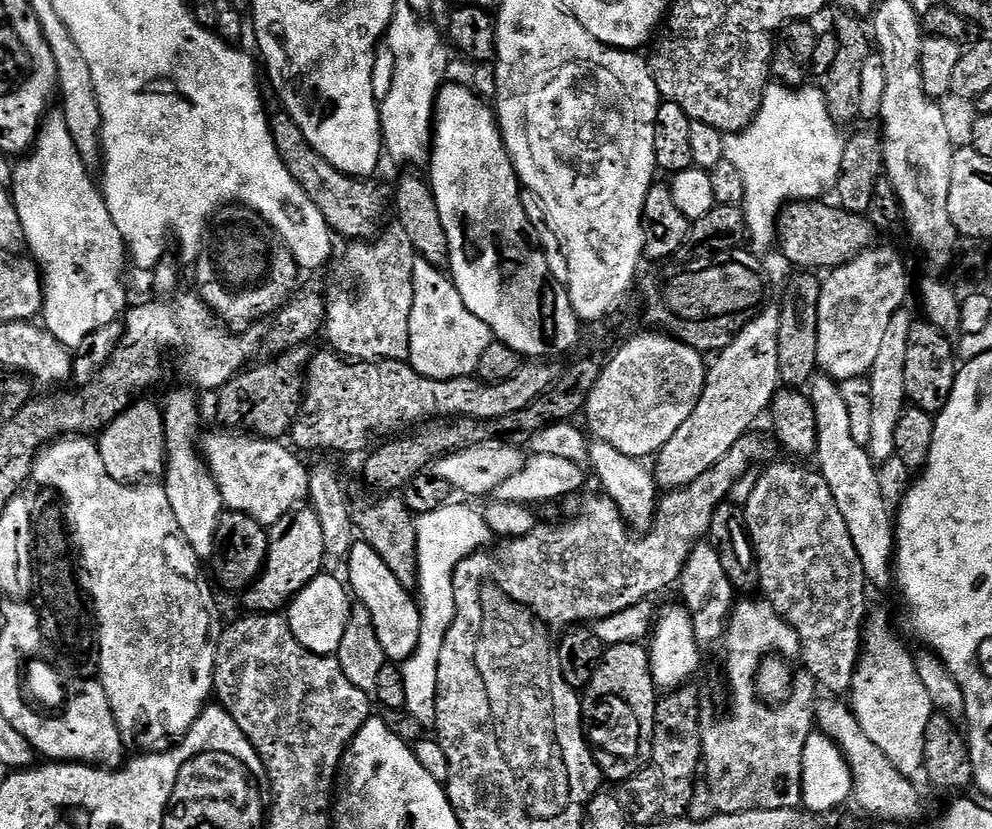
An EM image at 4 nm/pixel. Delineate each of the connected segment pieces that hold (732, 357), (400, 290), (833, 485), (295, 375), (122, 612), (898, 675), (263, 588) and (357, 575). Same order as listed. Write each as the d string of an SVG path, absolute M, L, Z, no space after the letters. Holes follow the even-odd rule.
M776 306L761 308L750 323L741 332L736 333L725 348L720 349L718 355L713 359L717 360L713 364L711 361L708 377L704 383L704 393L698 406L694 406L694 414L690 414L690 418L686 418L686 422L682 422L682 426L678 426L674 438L670 438L670 442L666 442L666 446L661 448L655 457L654 475L657 489L671 490L687 487L700 474L705 474L706 470L718 463L739 439L749 435L752 432L752 423L760 415L764 416L769 411L769 404L782 384L778 364L780 311L781 309Z
M392 222L387 228L388 225L375 239L349 243L326 289L327 347L353 362L408 359L410 310L414 306L414 262L418 255L400 224Z
M825 376L815 377L809 385L808 395L816 412L817 448L814 456L816 461L818 460L817 467L824 481L830 486L835 504L847 524L848 531L850 531L854 548L859 554L859 561L862 562L862 574L866 580L868 578L867 583L870 586L872 584L880 590L891 589L894 582L895 525L892 514L889 514L886 508L882 484L874 468L876 467L875 461L863 445L854 442L853 431L850 427L849 408L842 399L837 381Z
M281 356L265 359L256 368L241 371L234 379L219 389L216 398L218 420L221 427L228 430L241 430L259 439L279 441L292 431L292 425L300 417L300 406L304 403L304 386L308 363L313 356L292 356L284 360ZM272 360L276 366L272 366ZM296 360L302 364L298 370ZM284 436L284 437L280 437Z
M61 438L49 443L37 455L36 463L32 465L31 479L41 484L41 489L51 490L61 496L64 511L70 525L70 535L74 541L75 551L78 553L78 564L82 569L83 579L86 581L86 591L91 599L94 615L98 625L98 647L100 649L100 670L98 679L106 690L106 698L110 698L110 706L114 710L114 718L120 721L121 729L125 733L136 735L141 749L152 750L157 746L167 745L169 742L179 741L187 734L196 719L209 707L214 696L212 683L216 669L216 655L218 642L222 631L220 612L216 609L216 600L212 597L213 585L204 581L202 561L196 556L191 542L182 534L182 526L178 526L178 518L174 518L174 509L170 506L170 498L166 498L166 490L160 482L137 482L133 485L123 484L110 474L106 474L106 466L102 466L100 449L88 438Z
M880 610L874 613L871 611L865 621L862 630L862 655L857 665L857 672L852 679L851 696L850 707L858 718L862 730L865 731L866 738L878 746L904 776L909 778L916 777L916 774L918 776L924 764L926 728L936 711L920 679L917 661L913 660L907 648L894 634L887 614Z
M300 506L288 512L278 523L271 525L264 571L243 593L242 599L248 607L245 609L256 614L272 614L283 609L315 576L321 575L323 568L320 567L327 556L322 525L315 510L311 506Z
M363 542L353 544L352 551L346 557L346 564L348 564L347 583L355 599L364 604L370 612L377 640L387 659L392 662L410 659L418 646L420 628L420 605L414 599L413 593L411 596L408 593L411 591L402 582L398 582L398 578L394 578L390 566L386 566L386 562L382 562L382 558L378 558L376 551L368 544Z

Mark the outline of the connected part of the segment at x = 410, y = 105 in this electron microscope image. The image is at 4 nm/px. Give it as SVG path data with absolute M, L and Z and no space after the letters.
M393 24L386 33L386 48L394 58L395 74L392 89L380 104L381 139L387 155L389 152L394 161L408 164L404 166L427 165L431 159L435 96L445 79L442 64L447 62L449 52L439 44L436 29L418 24L406 27Z

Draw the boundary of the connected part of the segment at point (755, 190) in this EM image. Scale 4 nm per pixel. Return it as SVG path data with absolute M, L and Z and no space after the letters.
M772 82L769 83L768 88L764 91L763 101L760 103L758 114L752 120L750 126L746 127L740 133L727 133L723 139L723 159L731 162L734 167L742 174L742 180L744 181L745 196L743 200L743 210L745 214L746 233L749 247L751 251L756 254L766 251L776 240L776 223L779 220L779 213L785 204L792 203L796 200L816 200L823 199L835 189L838 174L841 173L842 157L845 153L845 146L847 144L847 137L840 128L839 125L831 118L829 108L827 106L826 93L821 87L804 86L802 88L794 89L794 86L782 83Z

